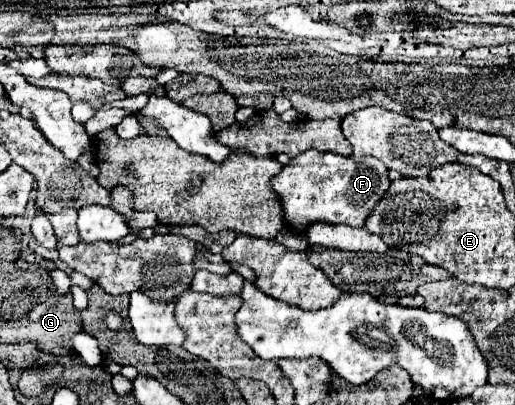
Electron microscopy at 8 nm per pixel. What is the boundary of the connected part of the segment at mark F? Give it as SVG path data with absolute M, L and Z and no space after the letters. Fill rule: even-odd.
M316 149L304 151L298 157L294 157L280 171L280 175L276 175L276 179L272 179L272 187L284 207L286 225L290 225L292 231L300 231L300 227L302 227L302 231L306 231L312 223L334 223L334 225L346 223L350 227L364 227L366 217L374 209L374 203L378 203L378 199L382 199L388 185L390 185L388 169L382 165L382 161L378 161L374 157L366 157L366 159L342 157L342 155L334 155L334 153L320 153Z

